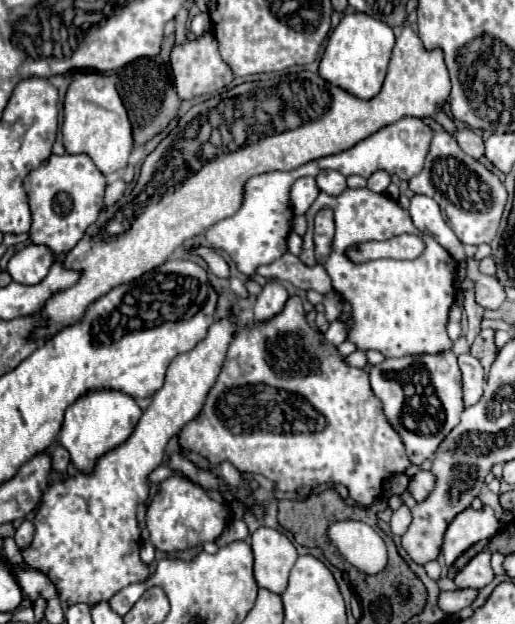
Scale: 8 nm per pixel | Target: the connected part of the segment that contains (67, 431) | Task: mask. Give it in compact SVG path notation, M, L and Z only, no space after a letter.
M92 391L80 397L66 409L64 423L58 435L60 445L70 453L70 461L80 473L92 473L96 461L108 451L122 445L134 431L142 411L136 401L118 391Z

